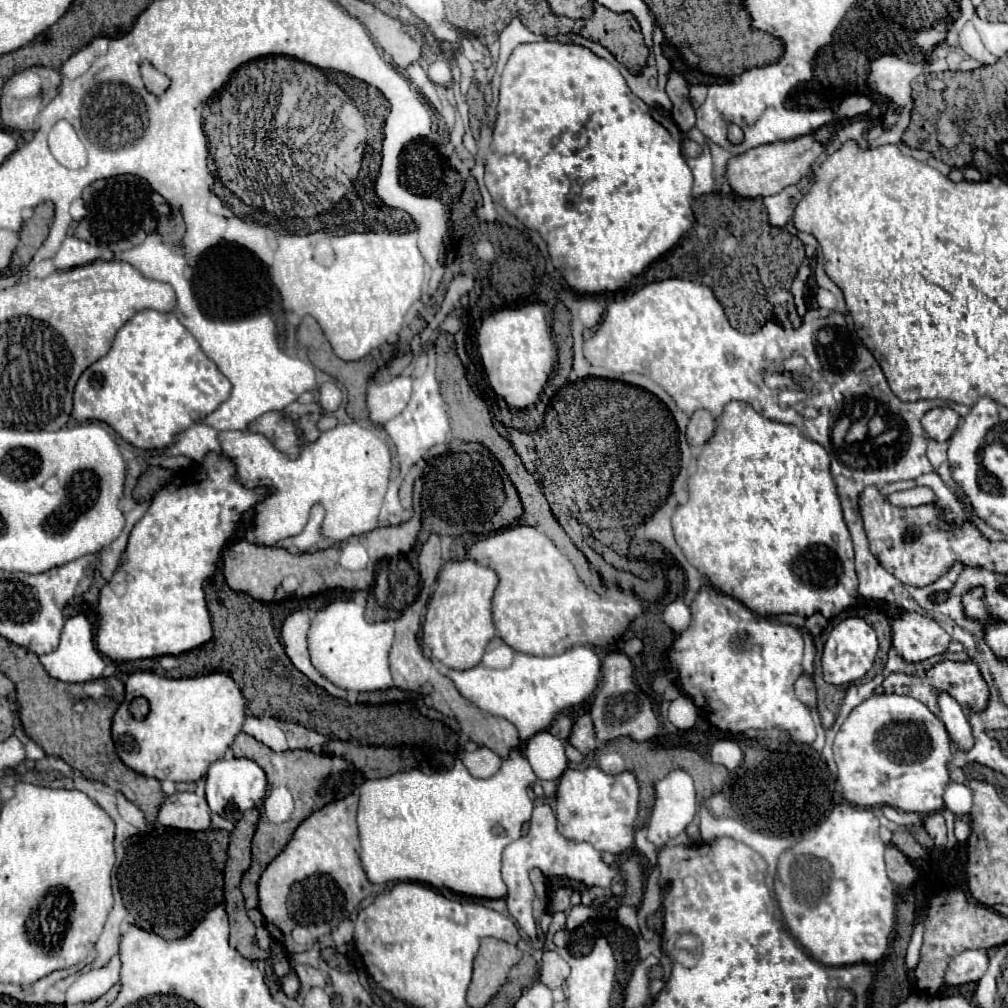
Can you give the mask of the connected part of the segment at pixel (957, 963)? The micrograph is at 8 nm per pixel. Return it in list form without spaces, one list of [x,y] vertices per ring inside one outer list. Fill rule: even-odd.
[[[985,949],[963,951],[951,959],[945,973],[945,983],[947,985],[977,983],[987,971],[987,963],[989,963],[989,955]]]

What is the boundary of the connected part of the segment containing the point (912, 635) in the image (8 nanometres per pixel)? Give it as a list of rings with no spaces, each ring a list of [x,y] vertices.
[[[901,611],[891,621],[893,647],[907,663],[921,663],[933,655],[947,651],[951,637],[935,623],[915,611]]]

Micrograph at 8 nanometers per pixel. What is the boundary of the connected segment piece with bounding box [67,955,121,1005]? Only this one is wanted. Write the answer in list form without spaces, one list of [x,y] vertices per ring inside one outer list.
[[[115,955],[105,967],[101,969],[91,969],[67,989],[67,1003],[85,1003],[85,1001],[95,1001],[101,995],[105,995],[117,981],[119,981],[119,955]]]

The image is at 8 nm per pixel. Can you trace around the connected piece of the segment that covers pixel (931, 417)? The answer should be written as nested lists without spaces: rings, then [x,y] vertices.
[[[935,407],[921,419],[925,433],[935,441],[947,441],[959,425],[959,415],[951,407]]]

